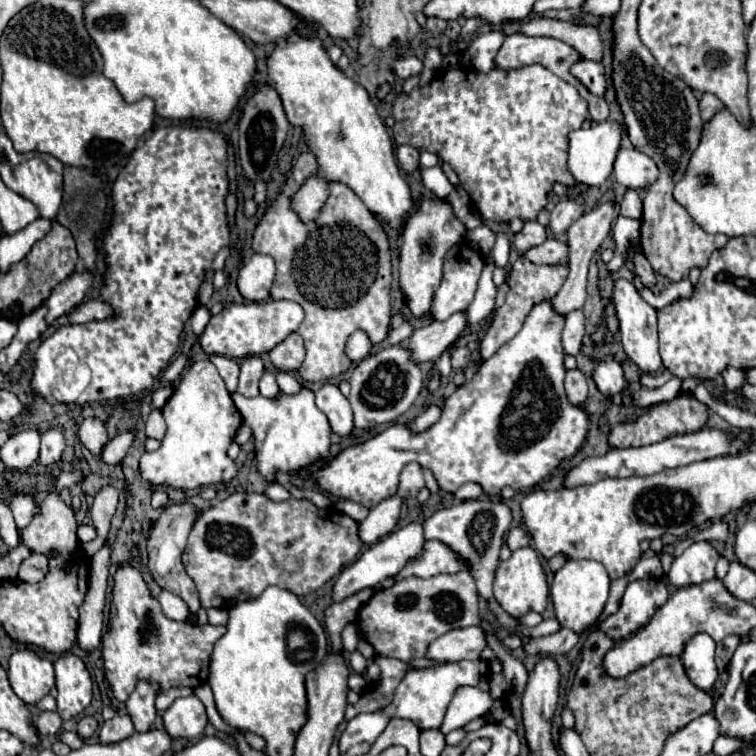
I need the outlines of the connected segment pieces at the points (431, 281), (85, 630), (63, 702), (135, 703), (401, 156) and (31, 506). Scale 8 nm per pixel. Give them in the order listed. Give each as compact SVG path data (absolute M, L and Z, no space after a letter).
M421 197L419 207L407 217L405 227L401 231L401 249L399 249L399 287L405 295L405 303L411 309L411 315L419 319L423 325L433 323L433 293L443 277L443 261L447 251L465 239L467 227L453 213L447 199Z
M105 539L103 547L91 557L91 577L89 591L79 607L79 631L77 643L85 653L93 653L101 645L103 631L103 605L107 593L107 577L111 563L111 543Z
M63 655L55 663L57 679L57 713L63 721L79 717L91 703L93 683L83 665L75 655Z
M139 681L137 689L131 693L131 697L127 699L125 707L127 713L133 721L135 731L145 733L151 729L157 711L155 711L155 697L157 697L157 687L149 681Z
M399 145L397 151L395 151L395 157L397 157L399 165L401 165L407 173L417 171L417 167L419 167L419 151L413 149L411 145Z
M17 493L11 503L9 503L11 511L13 511L13 517L15 517L15 523L17 523L17 529L23 529L27 527L27 523L33 519L33 515L37 513L37 503L33 497L27 497L23 493Z

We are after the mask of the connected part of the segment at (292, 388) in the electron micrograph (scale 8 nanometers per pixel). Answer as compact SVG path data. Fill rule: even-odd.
M277 373L277 383L283 393L289 393L289 395L299 393L299 381L295 379L293 373Z

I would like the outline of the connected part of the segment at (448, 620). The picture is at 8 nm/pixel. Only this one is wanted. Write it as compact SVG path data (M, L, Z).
M469 571L435 575L429 579L403 579L389 589L375 591L375 595L361 607L357 617L361 637L373 645L377 655L395 657L401 661L415 657L421 659L433 639L451 629L469 625L481 625L479 595Z

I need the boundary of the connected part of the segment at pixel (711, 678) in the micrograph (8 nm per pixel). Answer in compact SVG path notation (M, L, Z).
M707 633L695 635L687 641L681 661L685 671L695 687L709 693L717 681L717 667L715 667L715 641Z

